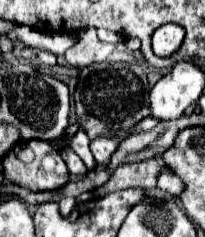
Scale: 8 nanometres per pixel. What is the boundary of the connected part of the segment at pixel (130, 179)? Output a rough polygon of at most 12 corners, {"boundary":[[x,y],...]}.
{"boundary":[[162,157],[122,165],[96,197],[112,191],[156,187],[156,175],[164,169]]}

